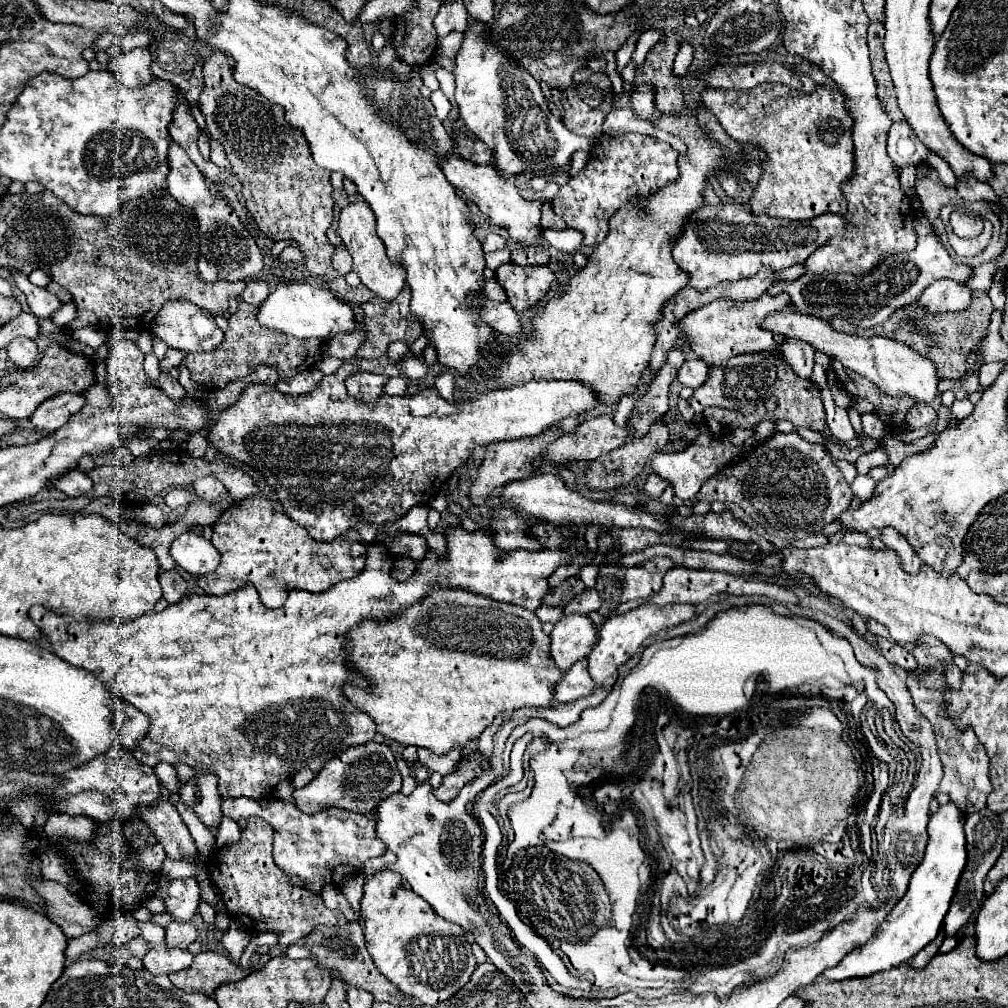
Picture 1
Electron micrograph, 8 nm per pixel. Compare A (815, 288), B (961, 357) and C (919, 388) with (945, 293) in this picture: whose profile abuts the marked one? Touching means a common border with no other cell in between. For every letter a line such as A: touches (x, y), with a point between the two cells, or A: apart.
A: touches (937, 280)
B: touches (946, 311)
C: apart

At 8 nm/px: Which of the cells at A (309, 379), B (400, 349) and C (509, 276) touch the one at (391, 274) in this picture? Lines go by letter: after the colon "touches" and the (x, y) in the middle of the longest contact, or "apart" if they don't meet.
A: apart
B: apart
C: apart

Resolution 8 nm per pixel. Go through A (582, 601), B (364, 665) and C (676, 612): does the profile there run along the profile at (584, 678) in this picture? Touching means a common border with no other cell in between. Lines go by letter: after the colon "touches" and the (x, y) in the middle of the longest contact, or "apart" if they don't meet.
A: apart
B: touches (556, 687)
C: touches (590, 673)

